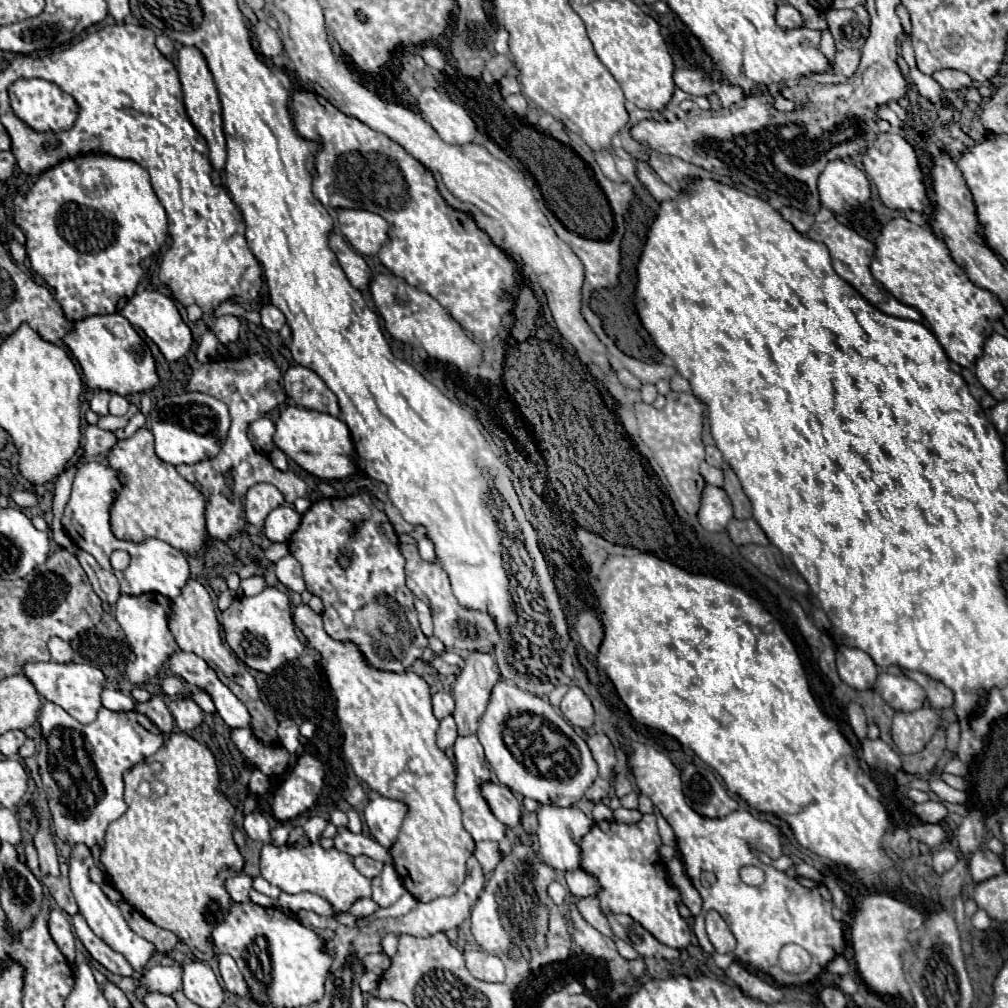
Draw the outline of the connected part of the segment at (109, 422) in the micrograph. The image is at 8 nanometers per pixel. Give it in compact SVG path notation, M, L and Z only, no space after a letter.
M132 405L132 409L128 411L128 415L124 415L124 417L114 417L114 415L100 417L98 427L100 427L100 429L106 429L106 431L116 431L116 429L122 429L122 427L126 427L128 419L130 419L130 417L132 417L136 411L138 411L138 409Z

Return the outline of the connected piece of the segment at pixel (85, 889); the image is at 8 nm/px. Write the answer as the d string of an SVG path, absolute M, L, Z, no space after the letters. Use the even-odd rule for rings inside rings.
M76 845L72 849L72 855L70 855L70 861L68 861L68 867L70 867L70 889L74 893L74 899L80 907L80 915L86 919L88 927L108 945L112 947L114 951L118 951L130 965L132 969L136 971L136 975L144 975L144 969L148 965L150 959L154 959L158 955L158 949L142 939L140 935L136 935L130 925L126 923L126 919L122 919L122 913L118 911L118 907L114 907L114 903L110 903L110 899L102 893L102 889L90 881L88 877L88 869L92 865L92 855L90 855L90 849L86 845Z

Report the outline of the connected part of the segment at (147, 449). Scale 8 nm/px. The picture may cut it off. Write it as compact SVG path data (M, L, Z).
M142 427L132 437L118 439L108 453L108 465L122 475L122 485L110 507L110 525L118 539L144 541L156 537L190 555L206 551L204 497L192 483L176 473L174 465L158 459L150 429Z

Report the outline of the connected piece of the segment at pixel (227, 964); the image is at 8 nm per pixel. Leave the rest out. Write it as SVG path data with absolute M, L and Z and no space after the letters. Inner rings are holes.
M224 953L218 955L218 969L220 969L220 975L222 975L228 991L232 991L240 997L248 997L248 987L230 955L224 955Z

